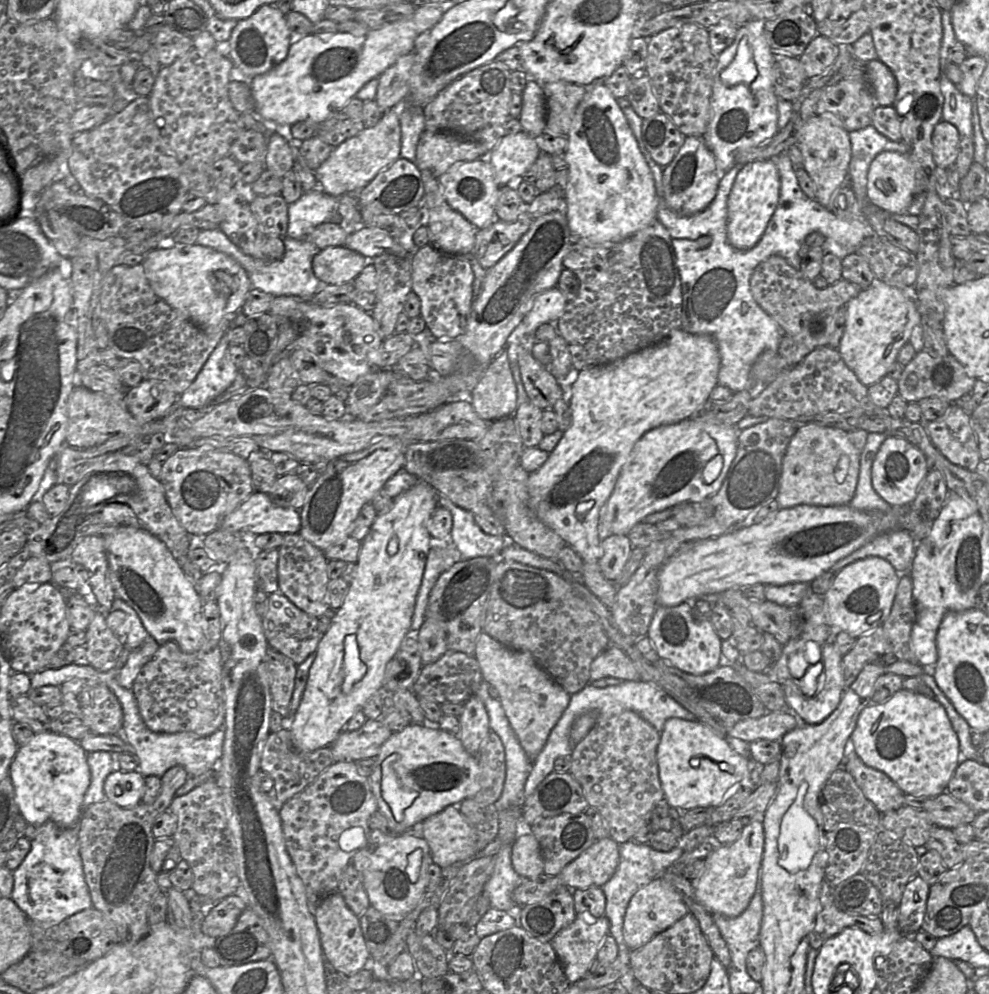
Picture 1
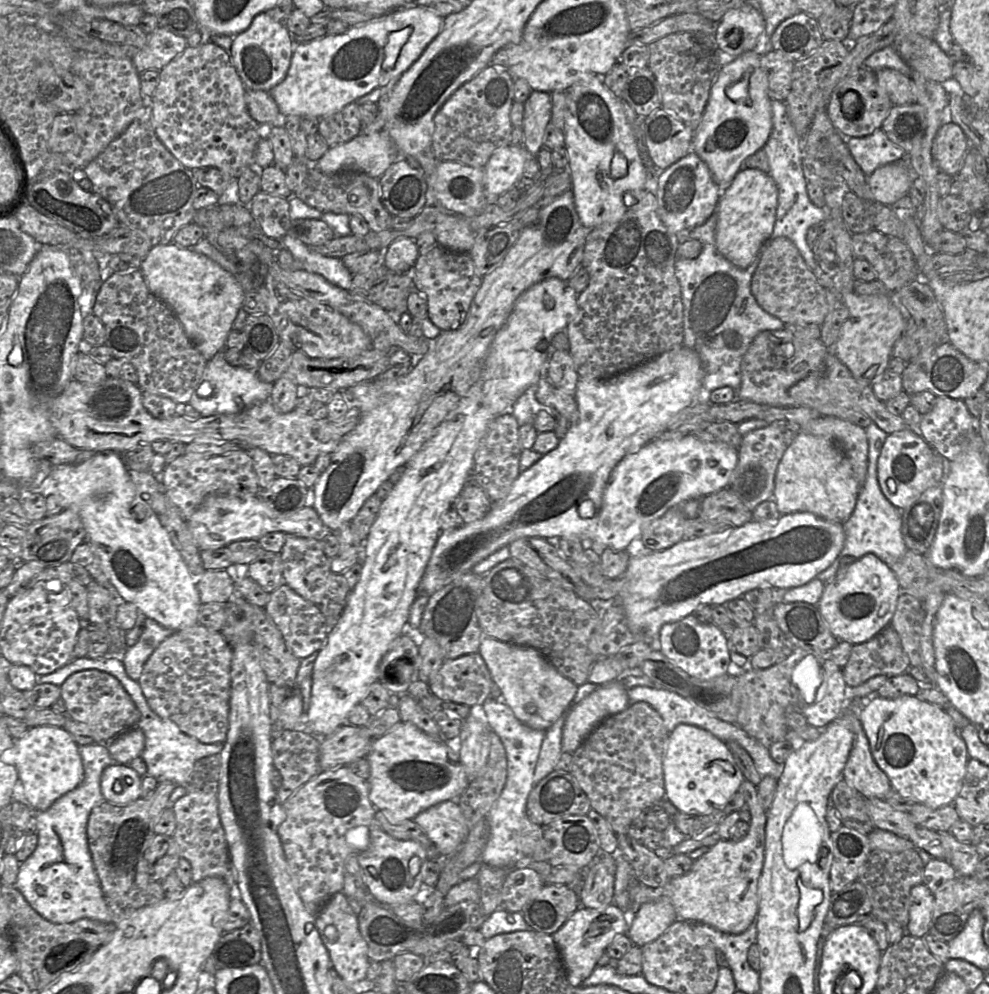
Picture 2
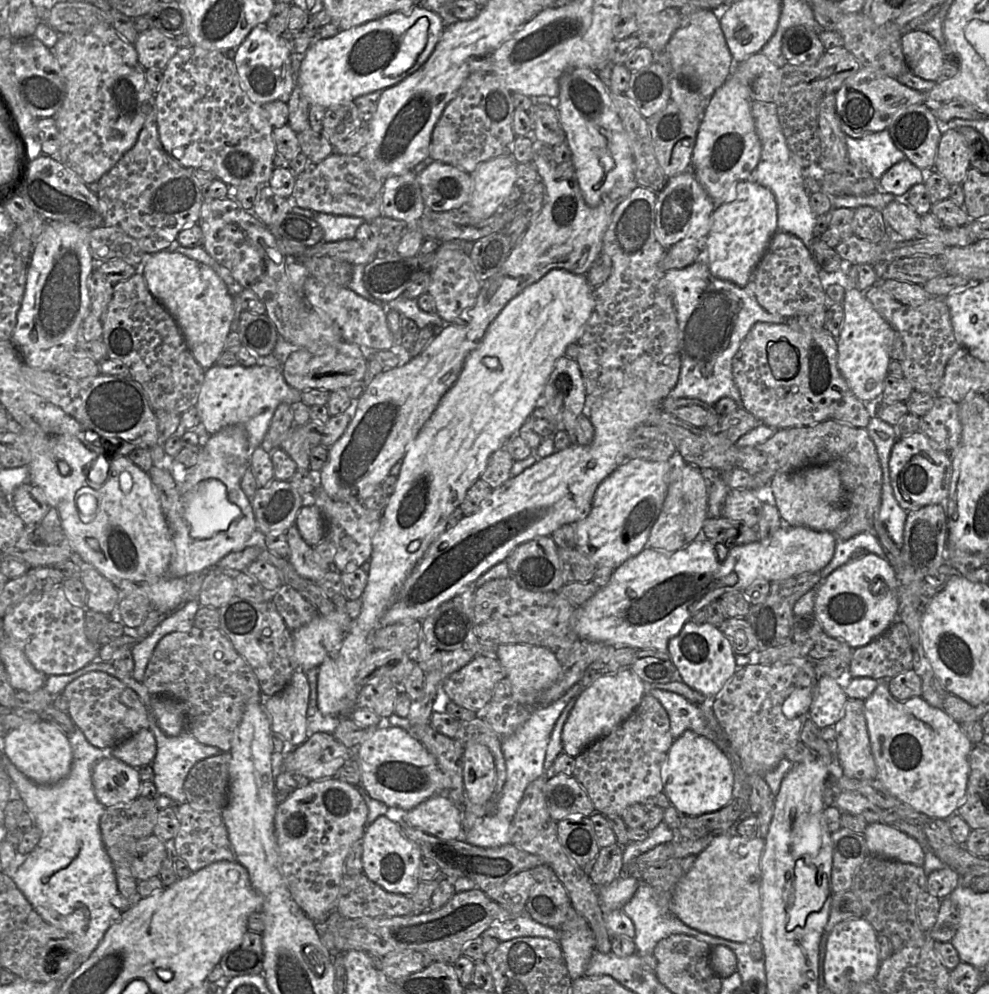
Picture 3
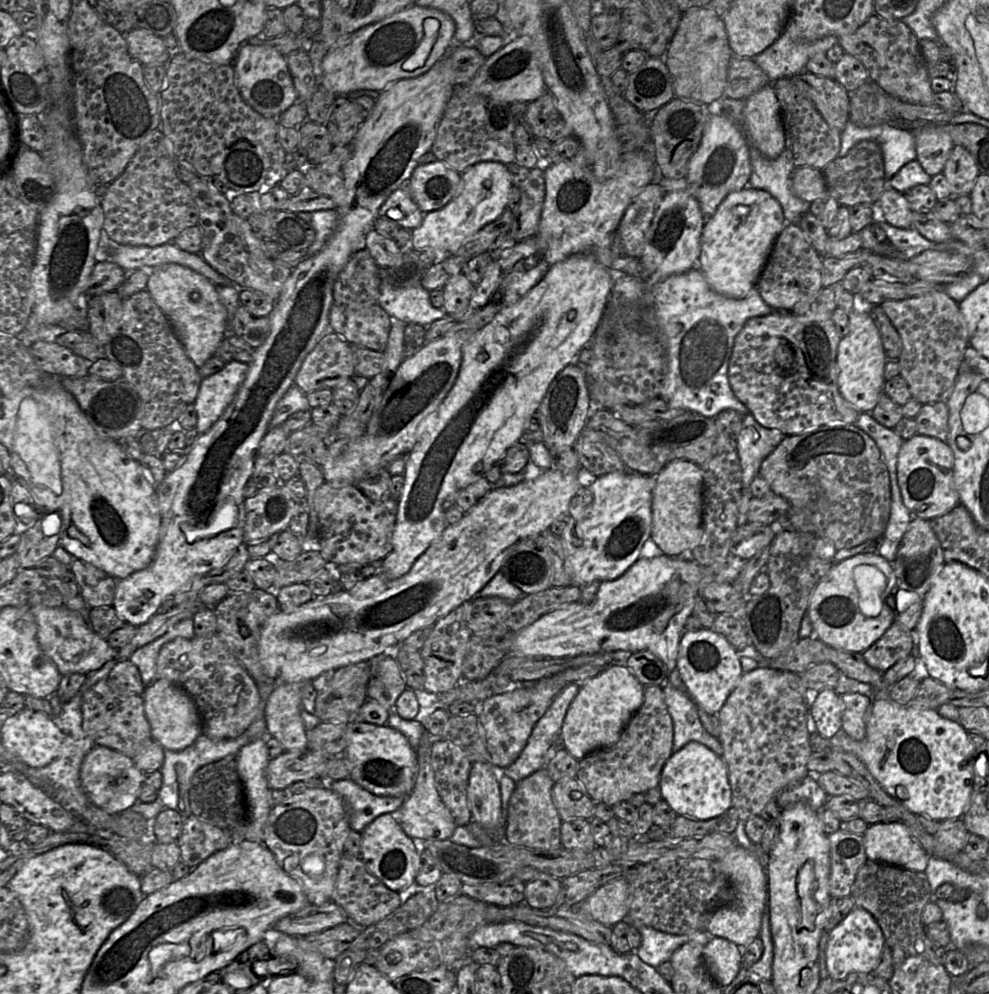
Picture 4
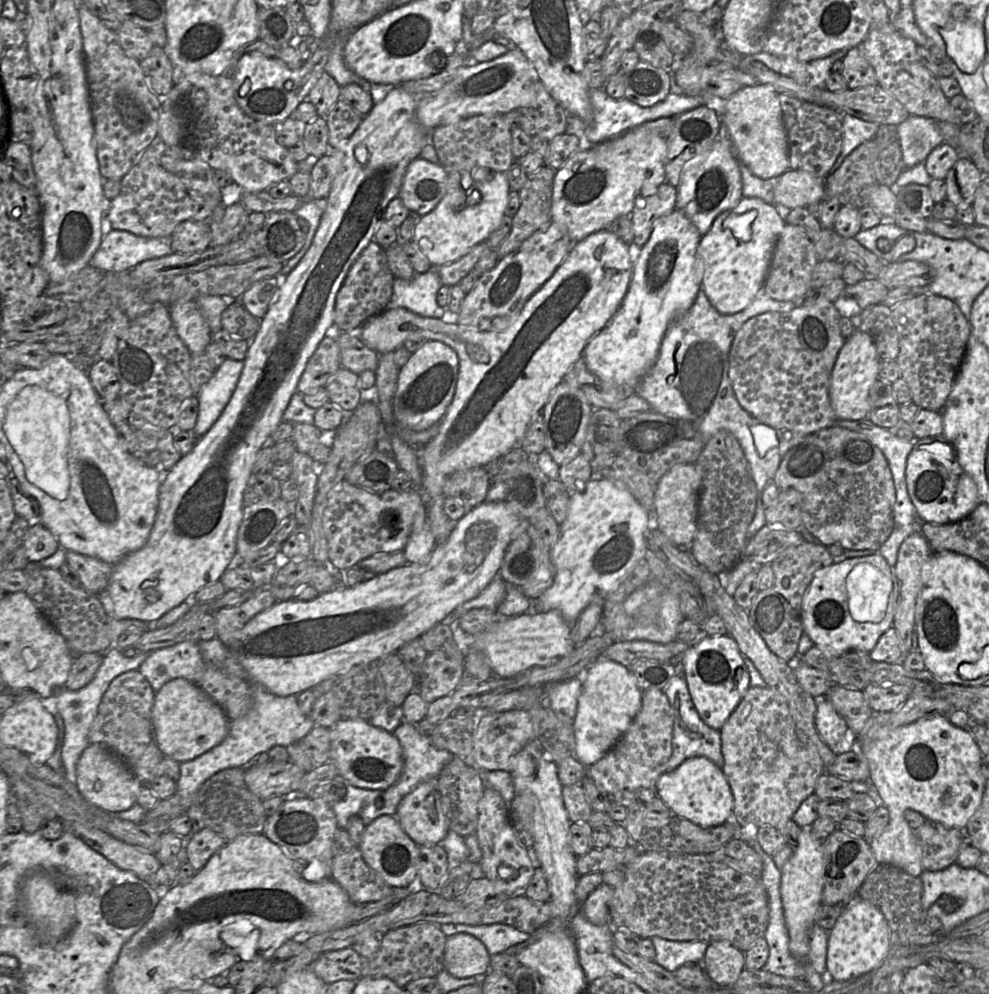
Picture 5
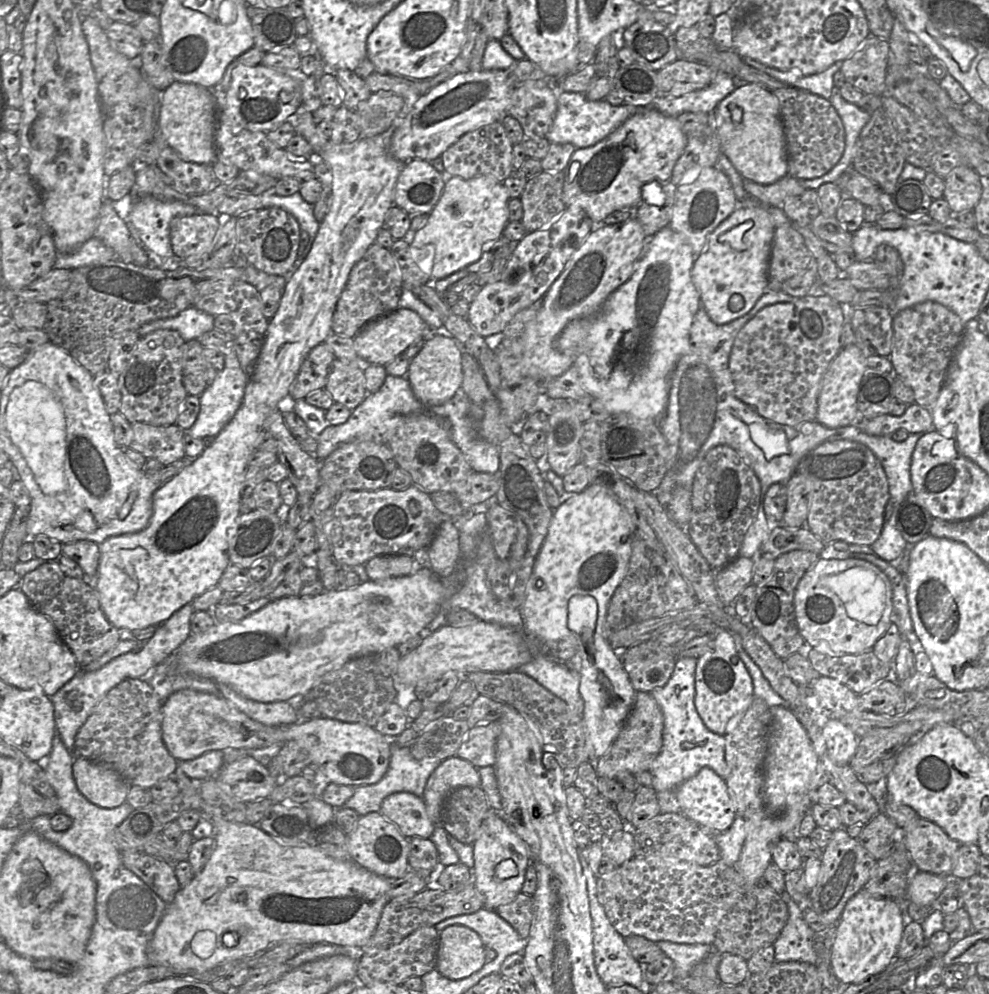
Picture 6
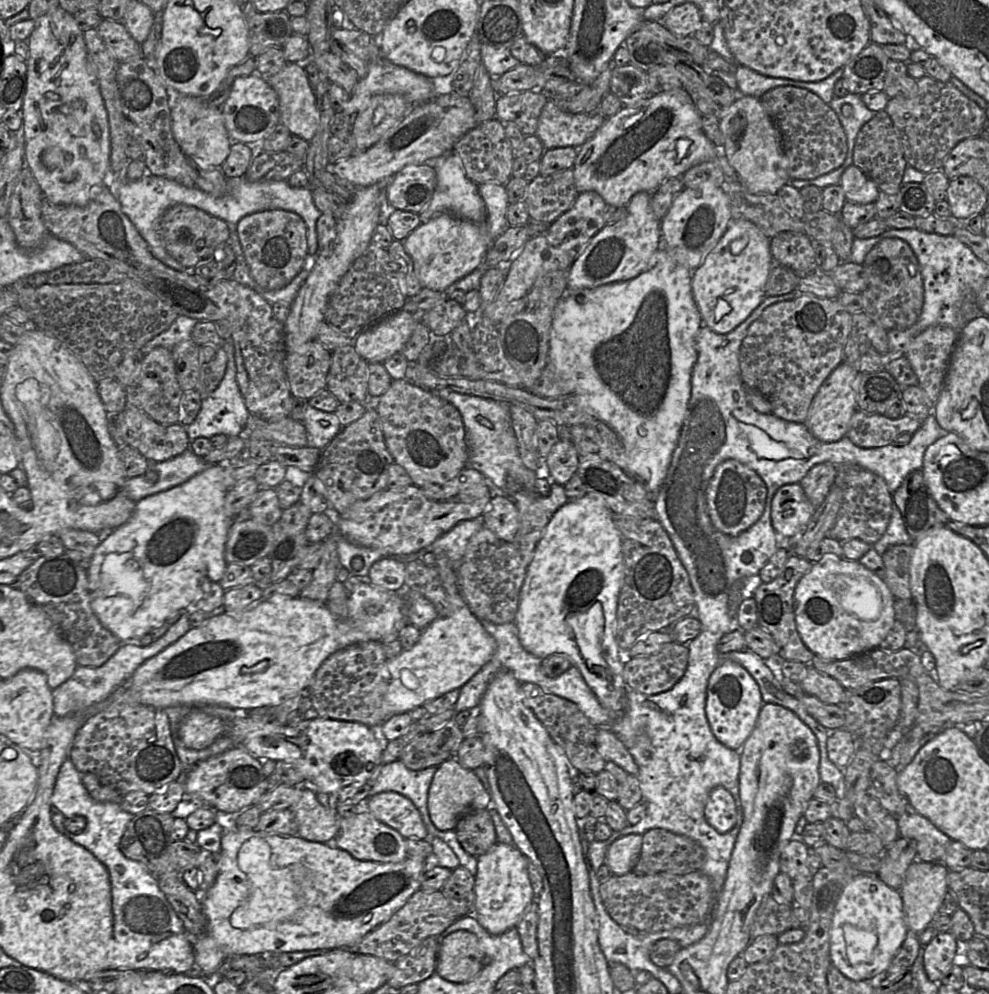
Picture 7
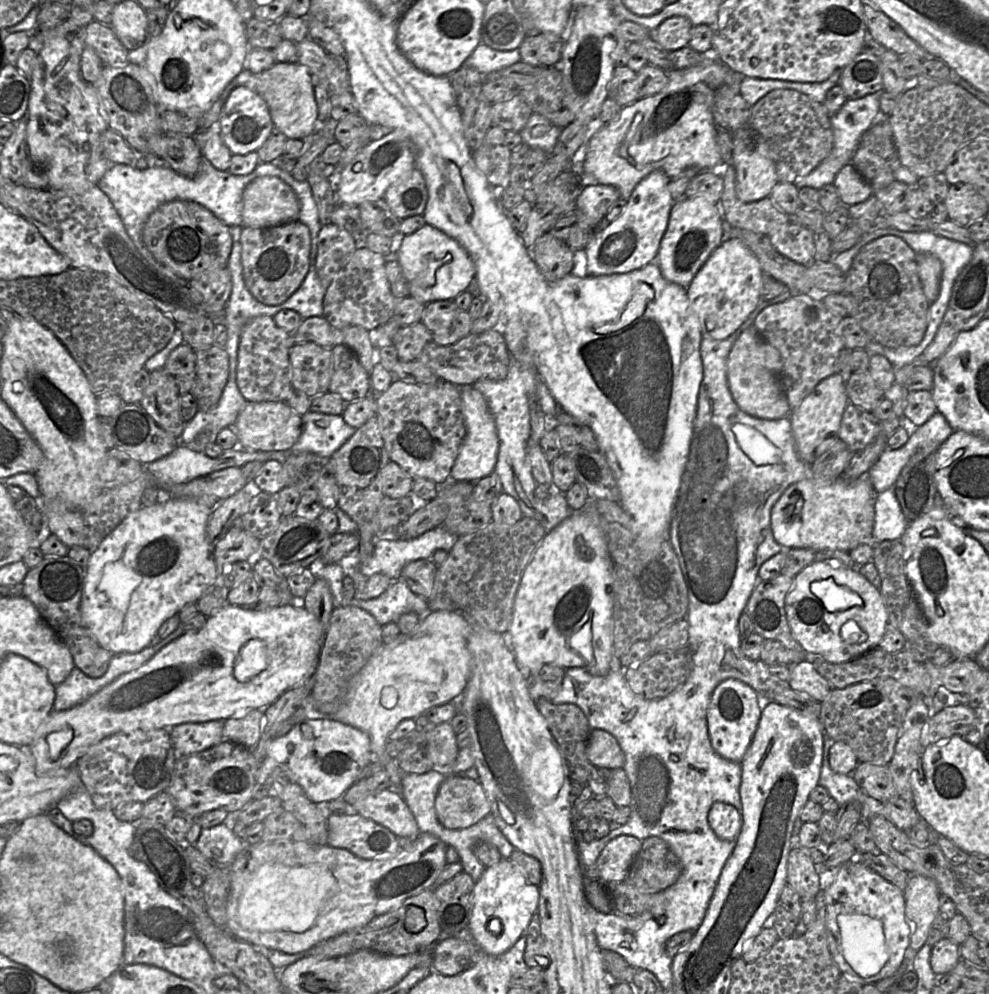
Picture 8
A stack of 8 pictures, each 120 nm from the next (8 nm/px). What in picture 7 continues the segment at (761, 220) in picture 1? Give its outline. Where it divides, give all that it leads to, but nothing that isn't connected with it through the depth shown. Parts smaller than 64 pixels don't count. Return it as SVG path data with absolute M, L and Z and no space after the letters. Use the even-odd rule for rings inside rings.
M732 220L717 245L692 272L692 291L703 325L727 334L744 322L762 303L774 260L768 238L747 220Z

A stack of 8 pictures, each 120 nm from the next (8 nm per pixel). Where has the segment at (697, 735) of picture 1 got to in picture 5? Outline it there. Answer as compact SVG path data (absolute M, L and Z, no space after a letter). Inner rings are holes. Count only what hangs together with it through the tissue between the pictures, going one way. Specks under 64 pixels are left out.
M689 758L676 769L664 772L654 789L674 815L699 826L718 826L733 819L734 799L730 785L722 769L708 758Z

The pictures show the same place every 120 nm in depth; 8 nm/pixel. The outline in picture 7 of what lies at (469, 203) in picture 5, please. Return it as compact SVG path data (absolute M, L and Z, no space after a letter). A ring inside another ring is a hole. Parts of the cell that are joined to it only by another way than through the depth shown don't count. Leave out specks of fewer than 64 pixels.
M499 183L478 184L478 191L485 203L483 222L471 221L451 213L440 213L426 223L421 223L404 239L405 251L412 259L422 288L445 292L448 287L479 268L492 245L507 227L509 206L506 186Z

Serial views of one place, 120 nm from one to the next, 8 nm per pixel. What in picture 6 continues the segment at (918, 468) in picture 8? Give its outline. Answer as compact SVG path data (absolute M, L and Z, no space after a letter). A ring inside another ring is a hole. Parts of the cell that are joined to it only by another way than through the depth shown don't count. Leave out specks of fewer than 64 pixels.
M914 492L898 507L898 529L910 545L915 545L930 535L933 519Z

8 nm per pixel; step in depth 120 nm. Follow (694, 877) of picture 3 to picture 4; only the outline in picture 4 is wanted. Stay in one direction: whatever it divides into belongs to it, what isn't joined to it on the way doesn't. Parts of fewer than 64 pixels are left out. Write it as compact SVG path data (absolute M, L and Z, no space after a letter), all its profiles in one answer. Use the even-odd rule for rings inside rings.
M738 844L723 858L712 861L714 869L730 881L733 887L733 902L711 913L705 931L711 936L725 938L740 948L745 947L760 935L762 915L767 908L766 870L754 854Z

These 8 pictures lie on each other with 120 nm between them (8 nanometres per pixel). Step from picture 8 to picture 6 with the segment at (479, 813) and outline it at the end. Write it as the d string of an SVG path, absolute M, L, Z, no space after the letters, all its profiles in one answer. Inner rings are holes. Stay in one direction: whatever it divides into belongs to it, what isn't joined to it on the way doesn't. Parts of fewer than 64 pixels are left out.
M458 756L441 761L427 780L423 800L430 820L441 824L442 810L448 795L459 787L479 787L478 769Z

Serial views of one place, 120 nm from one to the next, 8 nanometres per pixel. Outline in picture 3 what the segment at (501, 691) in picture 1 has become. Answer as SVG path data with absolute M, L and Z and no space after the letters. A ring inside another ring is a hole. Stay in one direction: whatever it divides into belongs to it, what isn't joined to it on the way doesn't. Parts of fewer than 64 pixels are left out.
M521 643L498 644L495 656L505 669L510 687L509 696L526 706L535 707L537 695L551 687L561 673L561 663L555 653L544 646Z

